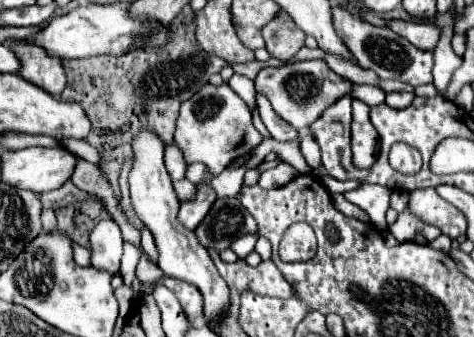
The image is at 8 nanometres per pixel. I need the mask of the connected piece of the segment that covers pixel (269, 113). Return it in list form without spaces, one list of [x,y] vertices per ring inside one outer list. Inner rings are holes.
[[[257,93],[257,107],[261,113],[261,119],[269,131],[269,135],[275,141],[299,141],[299,133],[295,127],[291,127],[287,121],[283,121],[271,107],[271,103],[267,101],[267,97],[263,93]]]

